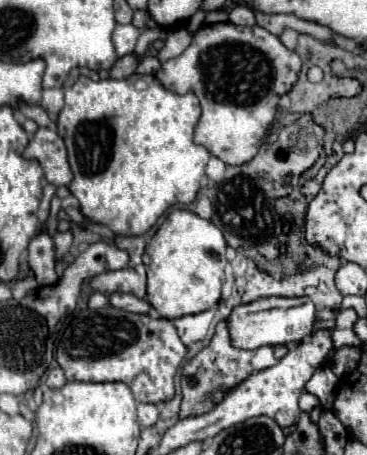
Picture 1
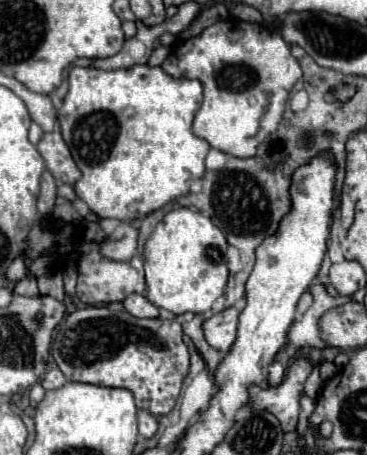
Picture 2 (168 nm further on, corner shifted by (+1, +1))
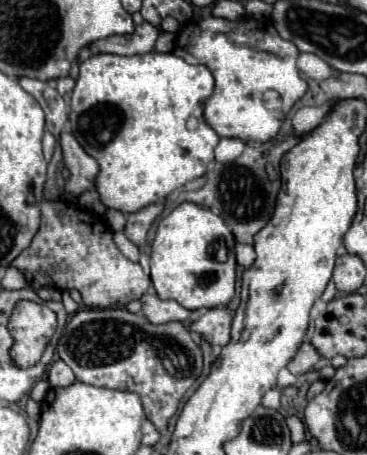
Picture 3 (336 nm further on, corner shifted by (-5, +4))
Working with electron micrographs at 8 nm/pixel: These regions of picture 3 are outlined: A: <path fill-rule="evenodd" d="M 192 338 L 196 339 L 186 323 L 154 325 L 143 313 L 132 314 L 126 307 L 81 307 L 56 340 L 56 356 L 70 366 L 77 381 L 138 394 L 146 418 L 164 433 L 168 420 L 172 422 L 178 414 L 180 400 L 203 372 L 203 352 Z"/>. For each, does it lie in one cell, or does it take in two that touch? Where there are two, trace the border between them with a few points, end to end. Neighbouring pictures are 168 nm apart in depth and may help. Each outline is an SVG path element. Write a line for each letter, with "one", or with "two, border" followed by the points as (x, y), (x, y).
A: one

